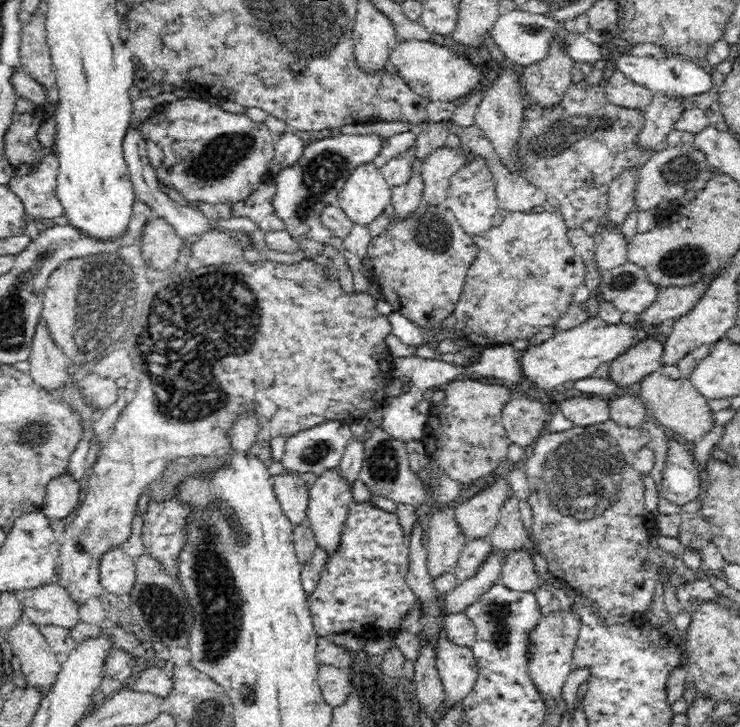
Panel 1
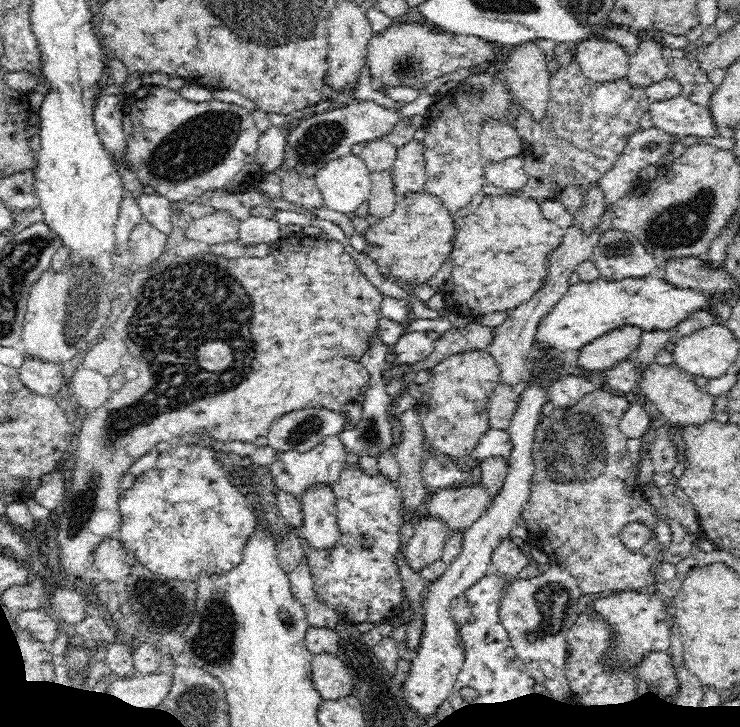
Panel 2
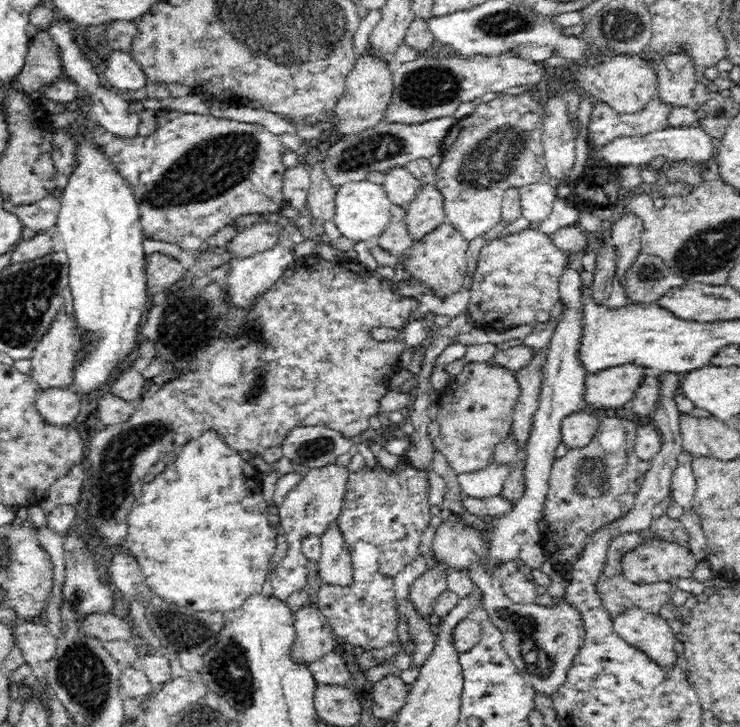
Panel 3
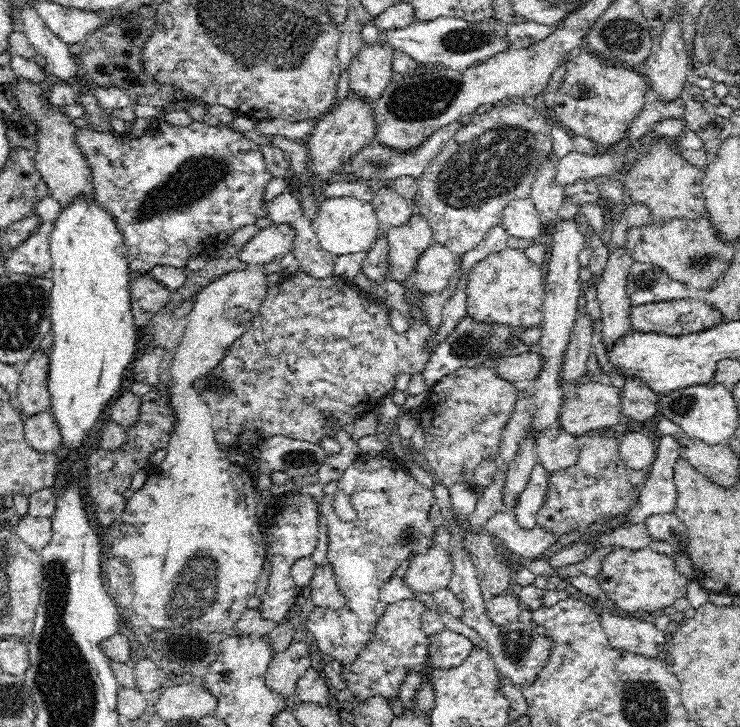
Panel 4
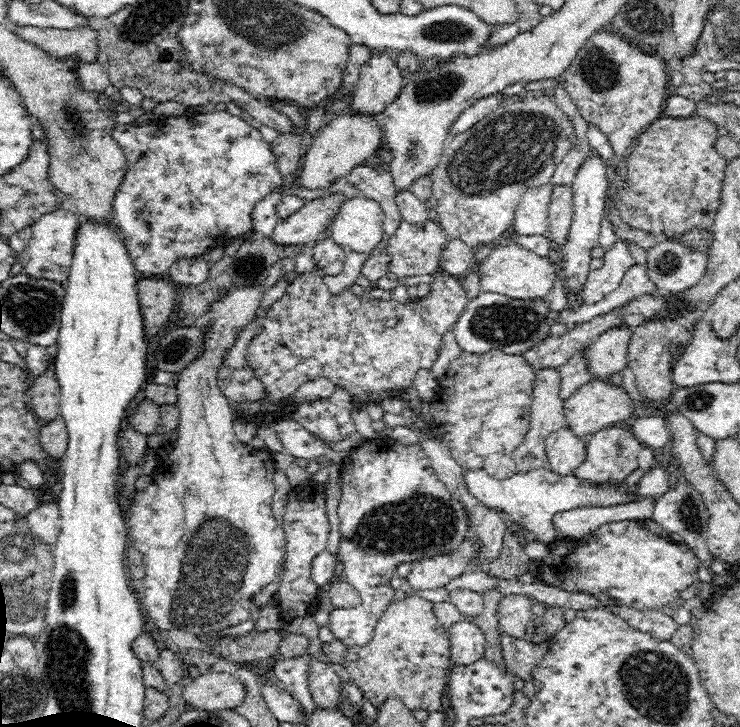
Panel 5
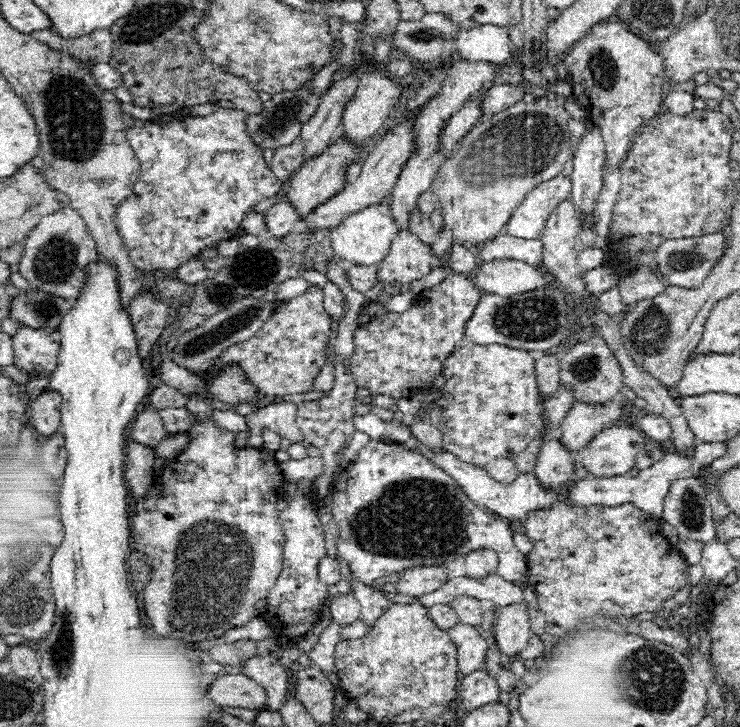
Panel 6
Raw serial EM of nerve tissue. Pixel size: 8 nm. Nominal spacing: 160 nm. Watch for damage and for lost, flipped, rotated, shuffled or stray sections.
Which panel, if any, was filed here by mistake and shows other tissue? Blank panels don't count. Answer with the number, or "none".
none

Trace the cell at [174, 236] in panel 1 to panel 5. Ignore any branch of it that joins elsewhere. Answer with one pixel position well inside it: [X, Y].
[156, 295]

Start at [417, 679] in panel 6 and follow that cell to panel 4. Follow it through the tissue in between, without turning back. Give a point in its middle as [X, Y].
[400, 644]

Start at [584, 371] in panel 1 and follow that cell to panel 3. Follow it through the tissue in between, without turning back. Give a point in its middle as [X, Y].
[609, 337]

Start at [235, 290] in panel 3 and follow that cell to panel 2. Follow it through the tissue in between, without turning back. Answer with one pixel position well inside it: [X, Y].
[253, 230]

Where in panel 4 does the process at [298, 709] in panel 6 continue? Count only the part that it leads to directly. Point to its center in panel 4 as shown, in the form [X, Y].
[289, 665]

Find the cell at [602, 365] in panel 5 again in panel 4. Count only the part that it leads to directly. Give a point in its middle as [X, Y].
[616, 308]

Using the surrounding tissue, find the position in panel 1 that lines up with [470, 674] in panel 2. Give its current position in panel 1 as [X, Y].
[476, 698]

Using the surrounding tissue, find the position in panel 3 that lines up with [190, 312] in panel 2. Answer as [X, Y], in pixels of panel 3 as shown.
[207, 328]

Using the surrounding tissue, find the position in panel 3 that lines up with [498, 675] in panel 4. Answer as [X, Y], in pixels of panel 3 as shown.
[513, 663]

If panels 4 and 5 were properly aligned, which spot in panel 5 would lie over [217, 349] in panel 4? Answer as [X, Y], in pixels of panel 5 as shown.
[230, 338]

